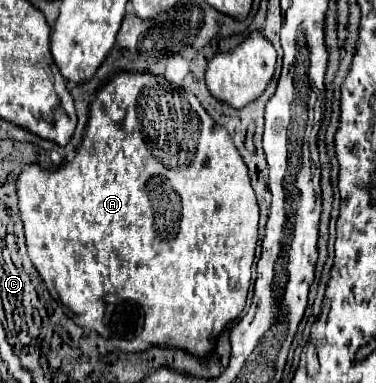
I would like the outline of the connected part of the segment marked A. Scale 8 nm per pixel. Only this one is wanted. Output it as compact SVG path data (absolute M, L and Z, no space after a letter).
M119 73L105 87L101 87L91 103L89 123L81 147L75 159L63 163L59 169L43 169L39 165L25 165L17 179L19 211L25 225L25 239L29 257L39 271L43 283L47 285L53 299L61 301L73 315L73 321L99 333L103 339L113 341L119 351L139 353L153 345L183 349L197 359L207 359L217 347L221 331L239 317L245 307L251 263L255 257L257 243L257 221L259 209L257 199L249 181L247 165L243 163L239 151L235 149L229 133L215 125L203 105L193 97L193 93L175 87L165 77L155 77L151 73Z

